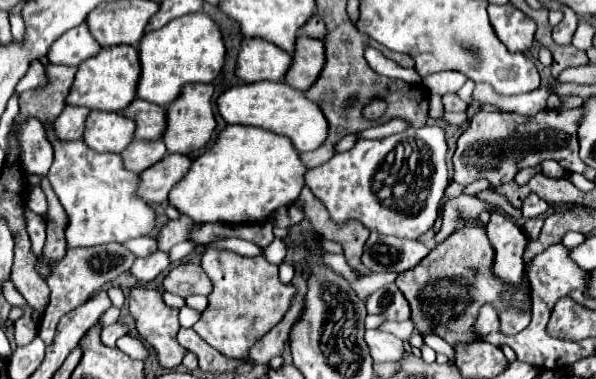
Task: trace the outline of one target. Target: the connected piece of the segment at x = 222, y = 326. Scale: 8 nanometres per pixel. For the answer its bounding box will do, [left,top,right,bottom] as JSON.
[194,248,296,358]

